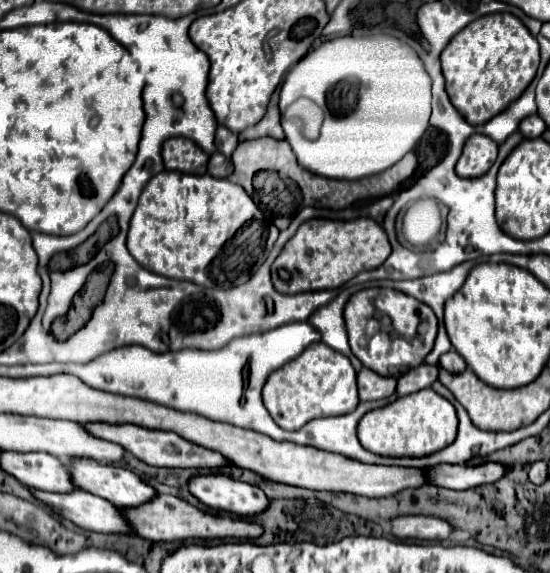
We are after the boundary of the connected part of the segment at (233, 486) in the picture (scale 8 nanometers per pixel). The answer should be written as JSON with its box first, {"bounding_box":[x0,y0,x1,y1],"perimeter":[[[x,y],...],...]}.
{"bounding_box":[188,475,266,515],"perimeter":[[[194,475],[188,491],[204,505],[236,515],[254,515],[266,509],[266,495],[260,487],[232,479],[230,475]]]}

